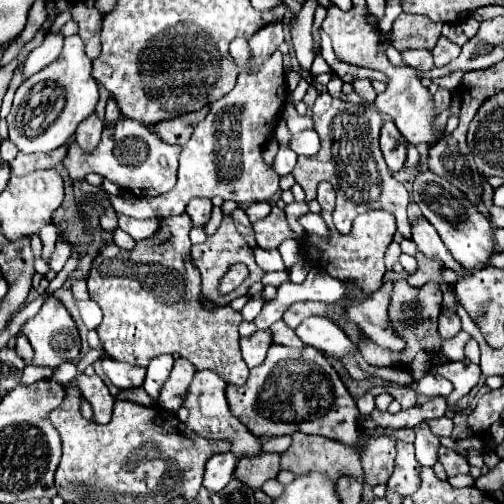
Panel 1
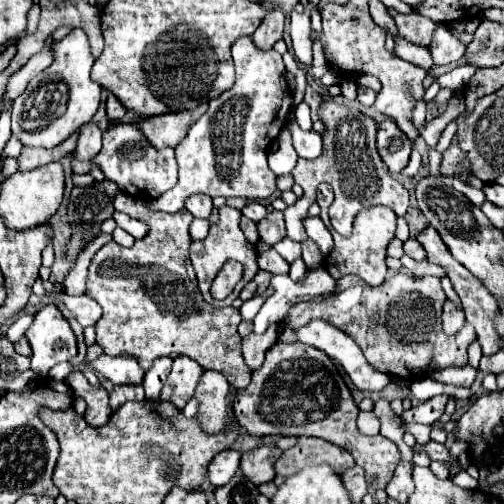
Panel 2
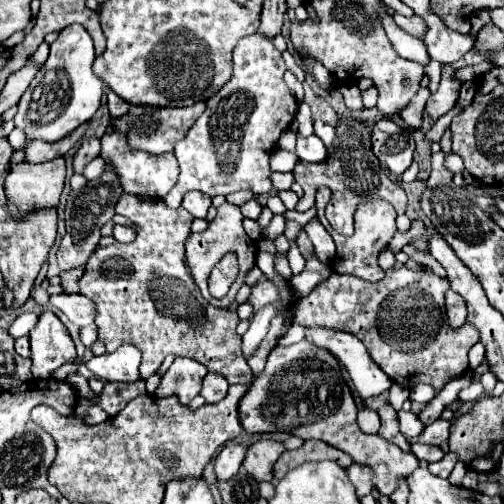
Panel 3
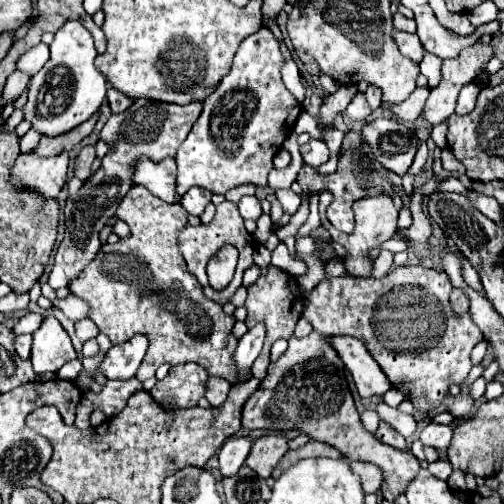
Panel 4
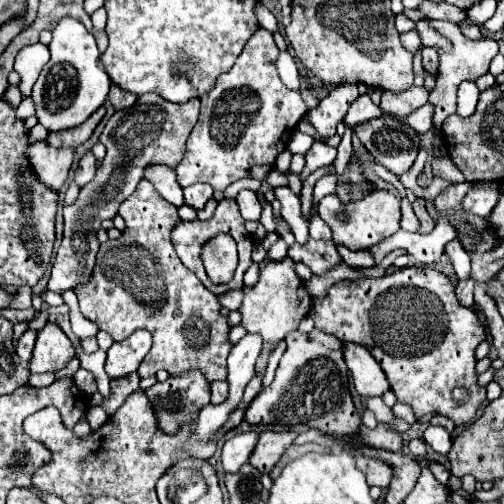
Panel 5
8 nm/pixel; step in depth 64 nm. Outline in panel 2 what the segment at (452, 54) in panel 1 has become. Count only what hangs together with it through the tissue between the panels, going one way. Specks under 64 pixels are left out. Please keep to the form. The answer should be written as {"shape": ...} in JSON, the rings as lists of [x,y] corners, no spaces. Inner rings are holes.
{"shape":[[[438,24],[432,36],[432,44],[430,44],[430,52],[436,66],[456,64],[464,56],[464,48],[466,44],[462,44],[454,34],[450,34],[446,26]]]}

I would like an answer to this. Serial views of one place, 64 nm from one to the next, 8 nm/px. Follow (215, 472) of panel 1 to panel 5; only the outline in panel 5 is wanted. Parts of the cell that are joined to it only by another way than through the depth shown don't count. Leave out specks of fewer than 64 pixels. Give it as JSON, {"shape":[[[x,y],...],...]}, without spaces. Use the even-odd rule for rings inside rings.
{"shape":[[[242,432],[242,434],[228,438],[224,442],[224,448],[222,448],[222,468],[224,468],[224,472],[226,474],[238,472],[240,466],[248,462],[256,442],[258,442],[256,432]]]}

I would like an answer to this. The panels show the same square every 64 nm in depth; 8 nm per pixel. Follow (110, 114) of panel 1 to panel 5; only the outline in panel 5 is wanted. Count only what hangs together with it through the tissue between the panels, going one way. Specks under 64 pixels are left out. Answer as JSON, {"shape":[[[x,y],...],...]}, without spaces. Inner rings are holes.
{"shape":[[[112,86],[112,88],[110,88],[108,98],[110,98],[110,104],[114,106],[114,110],[124,110],[124,108],[132,106],[132,104],[136,102],[136,98],[138,98],[138,96],[136,96],[136,94],[132,94],[132,92],[126,92],[126,90],[118,88],[118,86]]]}

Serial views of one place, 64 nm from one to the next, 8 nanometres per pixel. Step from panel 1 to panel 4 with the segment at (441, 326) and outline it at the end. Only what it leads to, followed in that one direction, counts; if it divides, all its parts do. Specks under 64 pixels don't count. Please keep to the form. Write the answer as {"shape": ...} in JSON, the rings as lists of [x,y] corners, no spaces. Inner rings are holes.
{"shape":[[[458,288],[452,290],[450,304],[452,304],[452,312],[456,312],[456,314],[464,314],[464,312],[468,310],[468,298],[466,298],[466,294],[464,294],[462,290],[458,290]]]}

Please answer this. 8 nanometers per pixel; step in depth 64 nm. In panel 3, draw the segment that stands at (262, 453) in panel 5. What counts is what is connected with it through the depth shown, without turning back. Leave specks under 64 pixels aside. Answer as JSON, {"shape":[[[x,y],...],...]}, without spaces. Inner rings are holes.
{"shape":[[[260,440],[260,442],[256,442],[256,444],[252,444],[248,448],[242,466],[258,482],[272,480],[272,466],[274,466],[274,462],[278,460],[278,456],[284,450],[286,448],[282,446],[282,442],[276,442],[276,440]]]}

